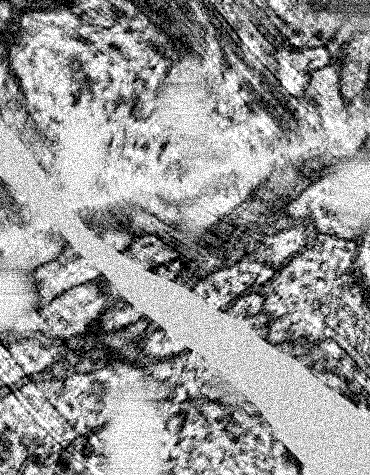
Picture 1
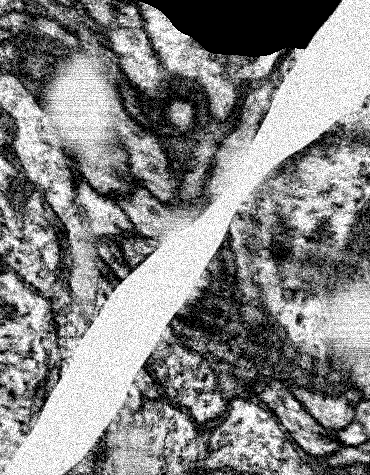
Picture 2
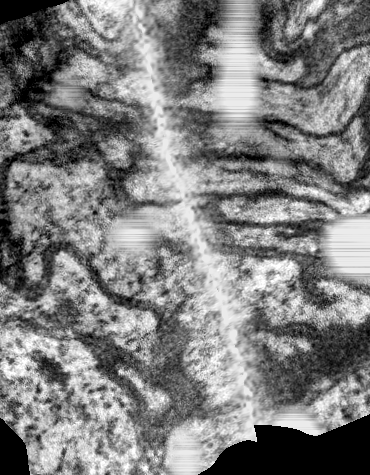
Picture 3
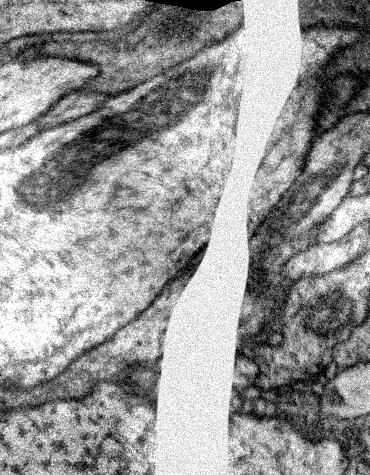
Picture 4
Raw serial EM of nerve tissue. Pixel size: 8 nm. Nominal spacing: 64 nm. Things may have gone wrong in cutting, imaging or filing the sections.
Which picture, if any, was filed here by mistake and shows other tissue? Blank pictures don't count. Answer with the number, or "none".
4

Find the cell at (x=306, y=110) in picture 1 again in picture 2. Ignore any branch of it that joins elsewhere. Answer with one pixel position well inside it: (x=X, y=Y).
(x=329, y=413)

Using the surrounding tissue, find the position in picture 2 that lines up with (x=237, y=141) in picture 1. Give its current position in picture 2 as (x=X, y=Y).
(x=311, y=338)

